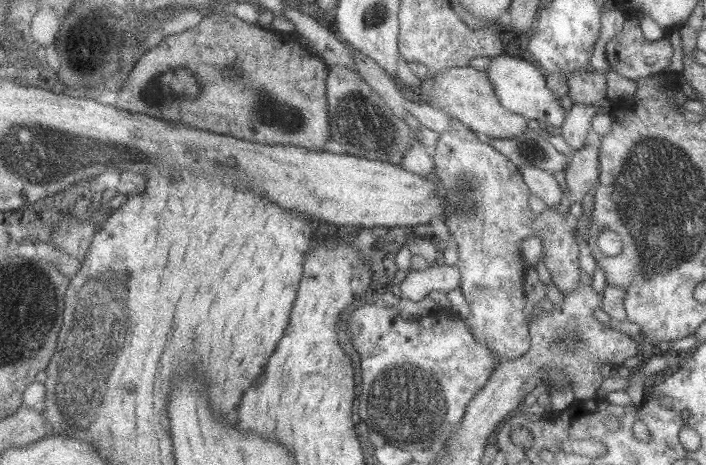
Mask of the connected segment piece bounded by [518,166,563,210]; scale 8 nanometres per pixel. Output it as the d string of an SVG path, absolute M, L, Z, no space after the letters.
M519 166L518 171L530 193L540 198L548 210L560 203L563 190L552 174L534 166Z

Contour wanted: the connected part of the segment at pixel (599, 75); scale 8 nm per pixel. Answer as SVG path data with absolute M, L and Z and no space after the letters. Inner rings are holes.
M583 69L571 73L567 79L567 96L579 105L593 105L605 109L613 105L606 97L607 80L601 71Z

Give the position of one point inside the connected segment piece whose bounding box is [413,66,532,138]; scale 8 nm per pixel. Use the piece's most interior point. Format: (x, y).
(464, 94)

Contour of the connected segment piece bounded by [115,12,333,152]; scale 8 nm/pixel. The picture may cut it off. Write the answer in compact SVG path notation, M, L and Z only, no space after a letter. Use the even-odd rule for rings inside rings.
M233 12L217 18L209 15L198 25L180 34L167 36L157 47L141 56L120 92L127 90L129 104L116 100L121 110L143 113L137 102L145 102L145 68L153 76L175 66L181 68L213 68L207 82L225 86L227 90L205 90L205 100L197 100L193 122L187 125L201 127L239 139L261 144L295 145L323 152L326 142L333 140L329 126L326 88L332 70L324 60L312 54L292 32L281 34L240 20Z

